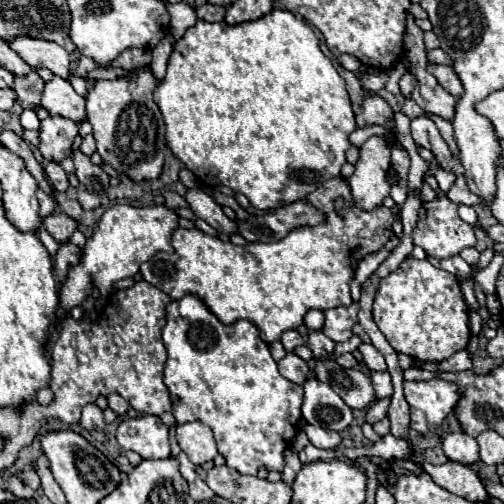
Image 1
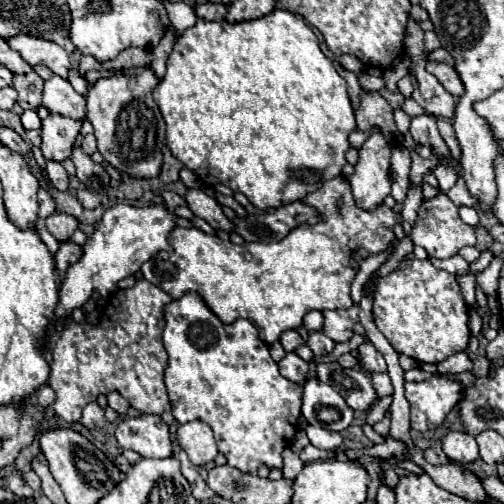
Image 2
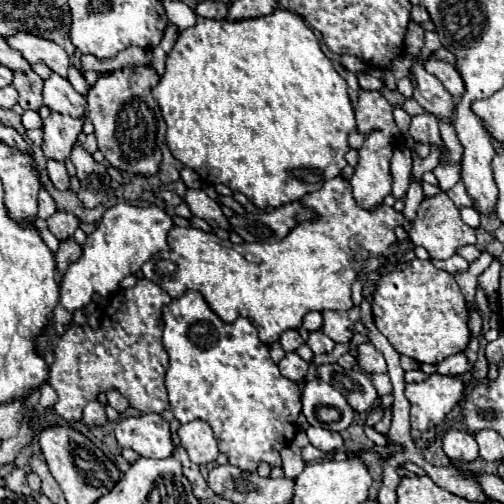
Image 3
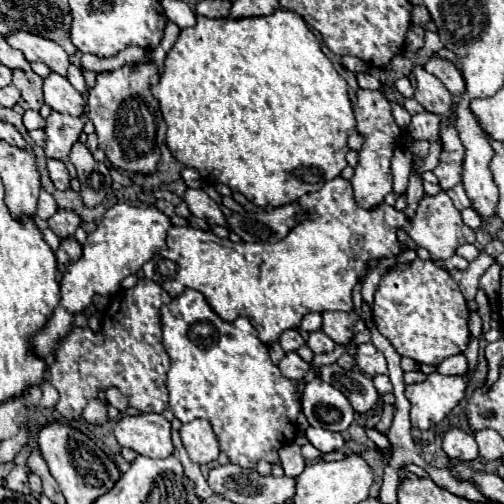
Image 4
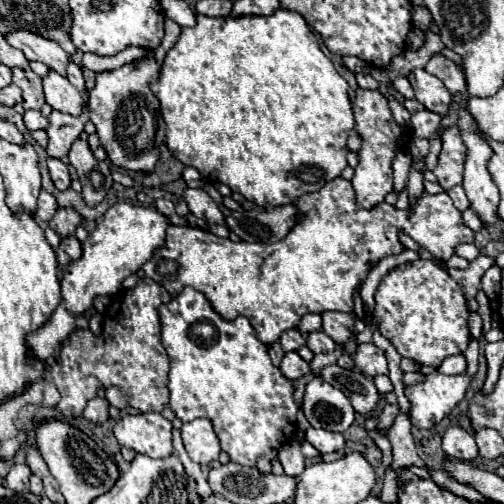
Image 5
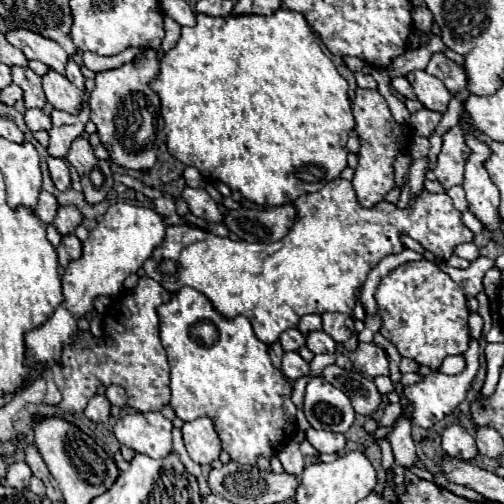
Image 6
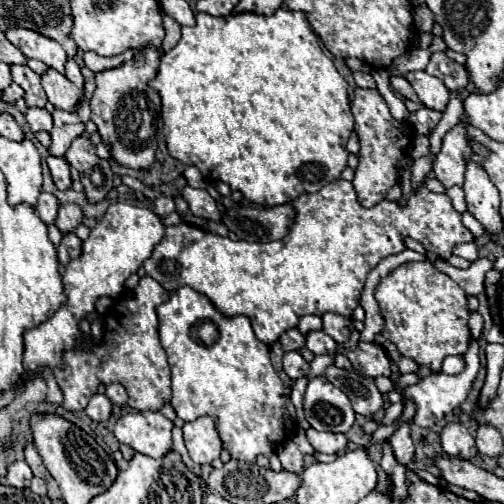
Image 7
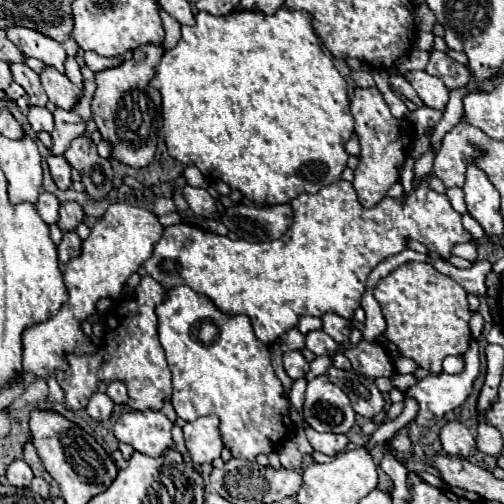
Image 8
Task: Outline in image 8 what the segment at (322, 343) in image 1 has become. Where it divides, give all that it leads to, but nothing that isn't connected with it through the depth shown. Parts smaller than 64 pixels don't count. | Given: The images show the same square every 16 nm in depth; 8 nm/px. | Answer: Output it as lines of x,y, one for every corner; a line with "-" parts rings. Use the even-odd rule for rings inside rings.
316,330
306,334
306,348
312,350
316,356
322,356
322,354
334,354
338,350
338,344
324,330

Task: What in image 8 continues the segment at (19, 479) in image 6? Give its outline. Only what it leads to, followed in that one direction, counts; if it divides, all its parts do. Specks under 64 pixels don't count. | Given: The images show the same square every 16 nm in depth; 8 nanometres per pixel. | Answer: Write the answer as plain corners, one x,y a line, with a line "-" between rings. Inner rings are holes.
14,460
14,462
10,462
10,466
6,470
6,478
12,486
24,488
24,486
30,486
34,474
32,474
30,466
24,460

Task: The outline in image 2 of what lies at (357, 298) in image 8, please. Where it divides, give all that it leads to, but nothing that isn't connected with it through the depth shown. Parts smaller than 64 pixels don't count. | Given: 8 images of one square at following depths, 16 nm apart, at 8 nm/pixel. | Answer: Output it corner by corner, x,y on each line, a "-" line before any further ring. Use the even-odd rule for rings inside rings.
338,176
322,184
320,190
302,198
304,204
316,208
320,214
320,222
316,224
300,224
296,226
286,238
272,244
232,244
230,240
220,240
216,234
206,234
198,228
174,228
170,232
170,246
172,252
158,252
148,262
142,264
142,274
148,282
156,284
172,298
180,298
184,292
198,292
208,308
224,322
232,324
238,318
248,318
260,332
260,340
272,344
280,340
280,334
292,328
300,328
302,318
310,310
336,310
336,308
350,308
350,284
354,282
360,262
368,256
386,252
392,254
394,246
390,244
396,240
394,226
402,222
398,212
380,204
374,210
362,210
352,200
352,190
346,178
-
440,192
438,196
434,196
432,200
424,200
420,210
418,210
418,218
416,224
410,232
412,242
416,246
426,248
426,252
430,254
430,258
450,258
454,256
462,246
474,246
476,244
476,236
474,236
474,228
470,228
468,224
464,224
458,216
458,208
454,206
452,200
448,200
448,196
444,192

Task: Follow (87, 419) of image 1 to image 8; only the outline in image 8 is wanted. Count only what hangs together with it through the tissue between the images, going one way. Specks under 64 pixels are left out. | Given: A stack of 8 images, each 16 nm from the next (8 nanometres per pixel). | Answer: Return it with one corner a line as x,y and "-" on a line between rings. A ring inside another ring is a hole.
94,392
86,406
86,412
94,420
108,420
112,416
112,410
114,410
114,400
104,392

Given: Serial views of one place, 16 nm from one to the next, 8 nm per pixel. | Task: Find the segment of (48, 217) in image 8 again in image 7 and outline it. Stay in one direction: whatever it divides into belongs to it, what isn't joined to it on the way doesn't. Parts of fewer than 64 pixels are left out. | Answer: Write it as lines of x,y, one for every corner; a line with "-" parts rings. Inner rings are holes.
42,192
40,198
38,198
38,204
36,204
36,210
40,214
40,218
46,222
46,224
54,224
56,218
58,218
58,200
54,194
50,192

